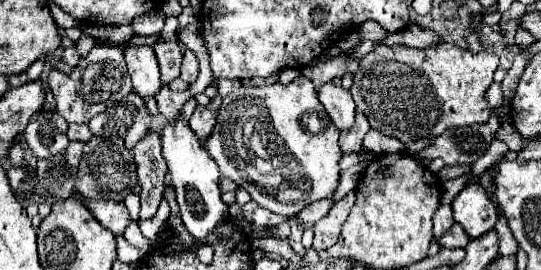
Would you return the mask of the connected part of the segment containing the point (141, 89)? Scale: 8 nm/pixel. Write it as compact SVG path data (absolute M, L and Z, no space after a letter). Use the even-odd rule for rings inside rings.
M147 45L125 48L125 62L133 80L133 90L139 96L155 96L163 84L153 48Z

